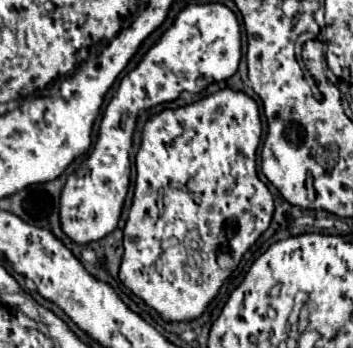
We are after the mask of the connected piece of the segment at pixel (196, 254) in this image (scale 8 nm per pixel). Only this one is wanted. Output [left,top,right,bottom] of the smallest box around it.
[119,88,273,322]

